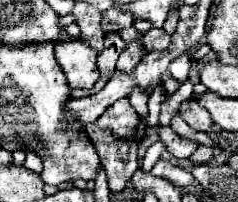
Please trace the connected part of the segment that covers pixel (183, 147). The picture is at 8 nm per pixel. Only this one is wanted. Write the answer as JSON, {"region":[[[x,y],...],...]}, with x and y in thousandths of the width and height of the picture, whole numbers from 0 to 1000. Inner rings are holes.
{"region":[[[672,624],[664,673],[672,673],[672,693],[697,713],[697,743],[706,743],[731,782],[790,782],[790,772],[832,733],[832,703],[756,683],[723,634]]]}

